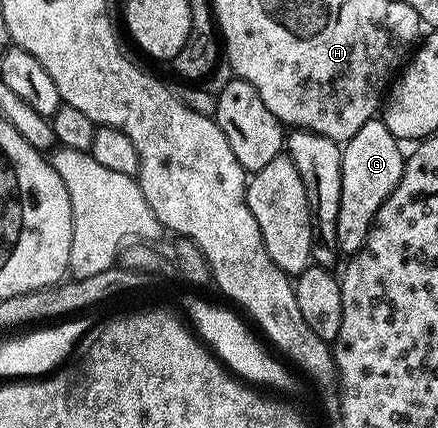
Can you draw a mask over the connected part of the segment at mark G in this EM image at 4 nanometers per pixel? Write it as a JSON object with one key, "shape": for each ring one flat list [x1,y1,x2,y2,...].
{"shape":[[382,118,371,119,352,139,348,139,343,147,343,168,341,169,341,205,337,209,337,241,340,252,354,253,360,251,367,242,367,234,371,226,375,224,377,213,381,205,393,193,395,186,403,176,403,165,405,162,405,151,402,151,400,140,389,131]]}

